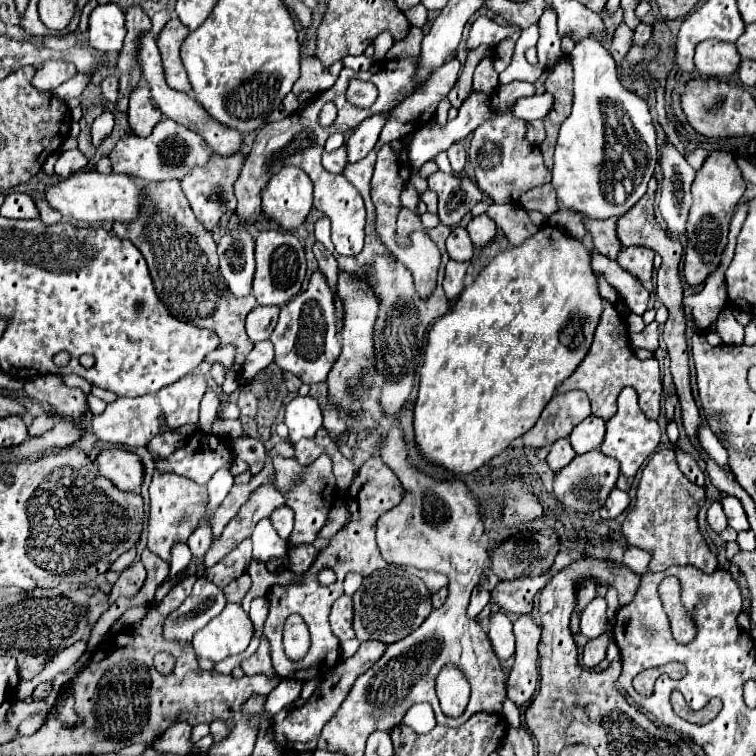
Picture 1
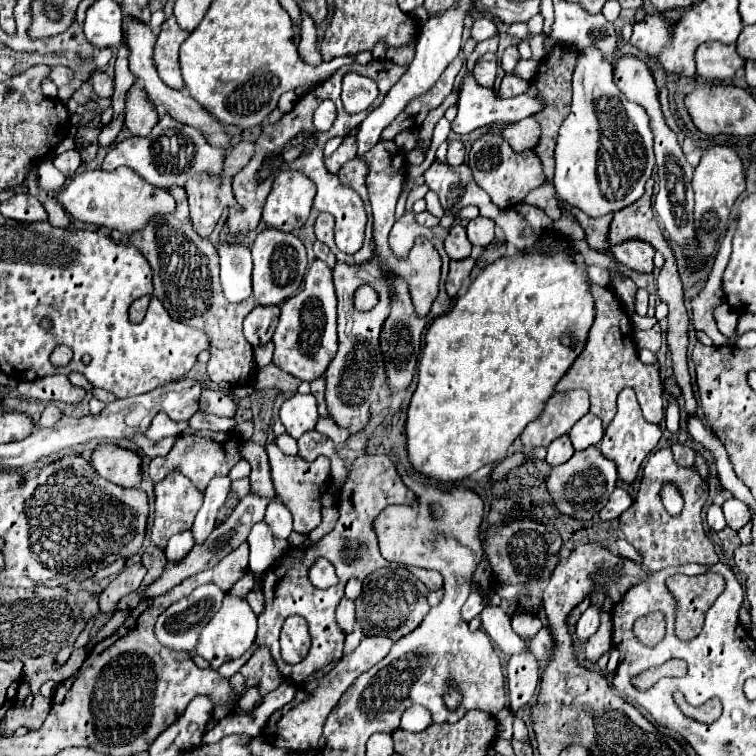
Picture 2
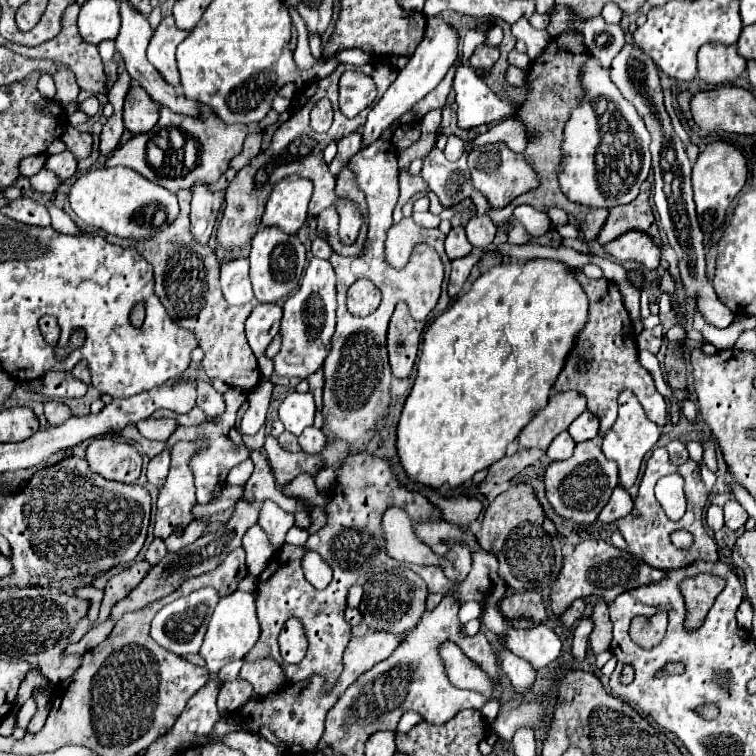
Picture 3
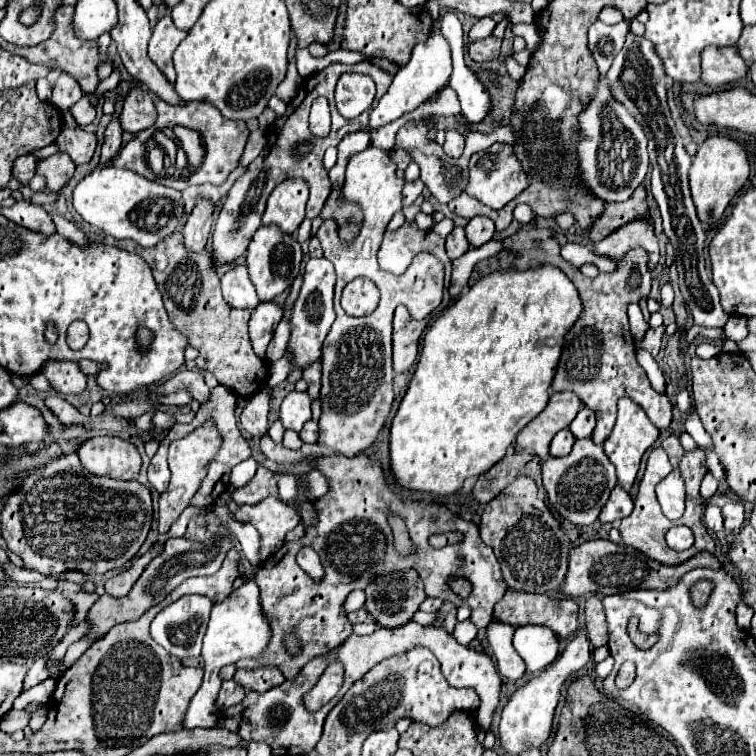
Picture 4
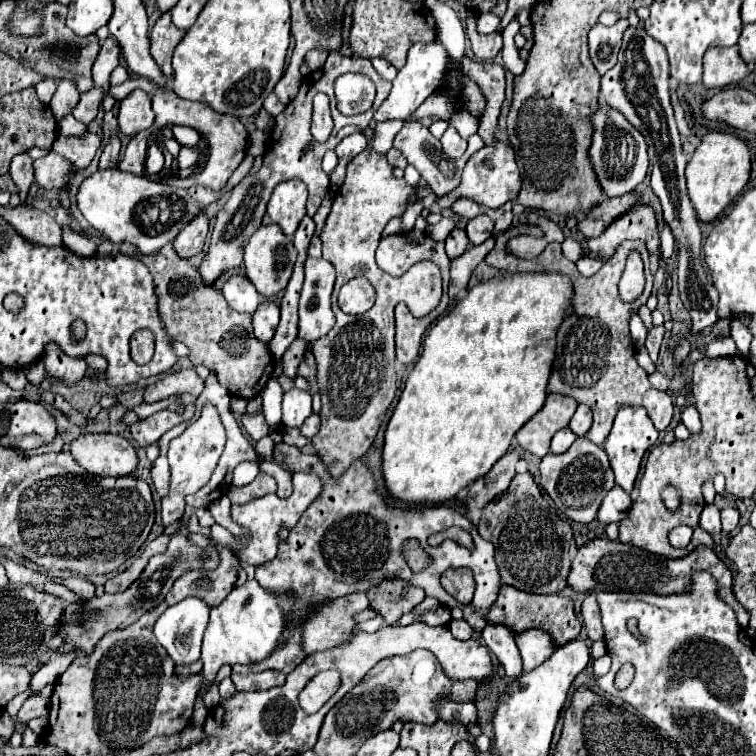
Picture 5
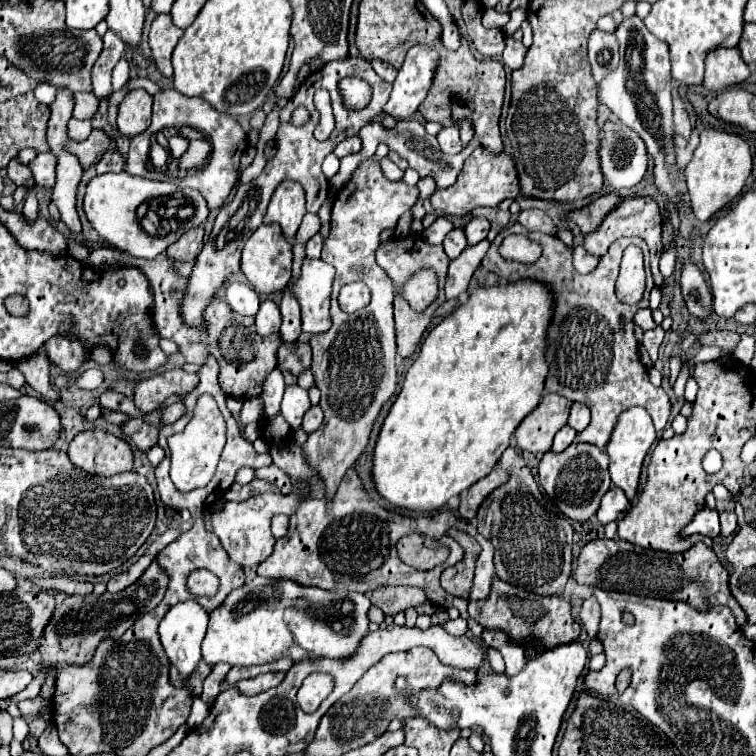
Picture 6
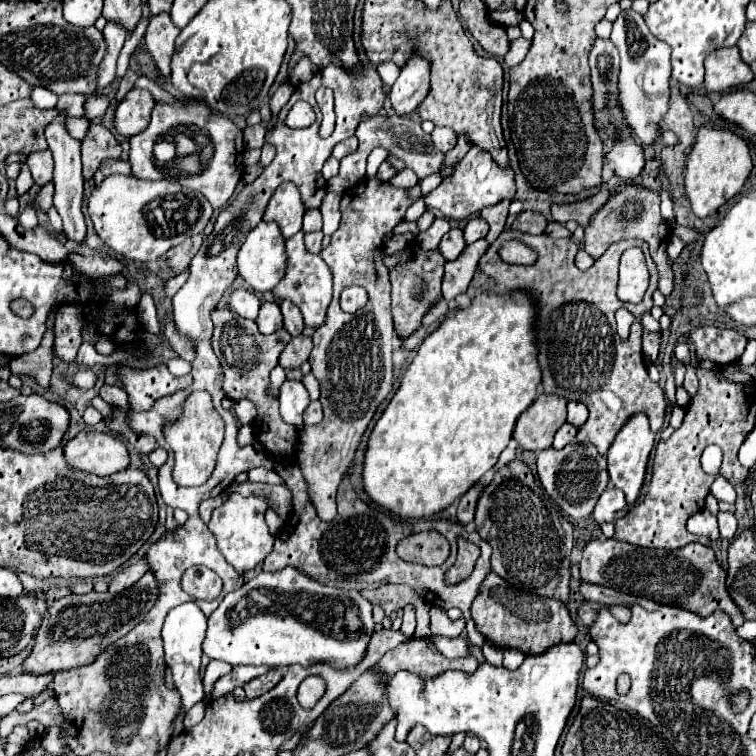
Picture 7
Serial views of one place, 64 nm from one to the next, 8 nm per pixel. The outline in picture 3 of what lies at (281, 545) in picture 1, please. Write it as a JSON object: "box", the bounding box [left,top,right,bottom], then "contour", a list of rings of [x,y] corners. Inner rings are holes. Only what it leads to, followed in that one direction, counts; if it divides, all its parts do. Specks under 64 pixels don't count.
{"box":[242,524,274,576],"contour":[[[256,524],[246,530],[242,538],[242,548],[246,552],[246,566],[252,576],[258,576],[274,554],[274,548],[268,542],[268,536]]]}

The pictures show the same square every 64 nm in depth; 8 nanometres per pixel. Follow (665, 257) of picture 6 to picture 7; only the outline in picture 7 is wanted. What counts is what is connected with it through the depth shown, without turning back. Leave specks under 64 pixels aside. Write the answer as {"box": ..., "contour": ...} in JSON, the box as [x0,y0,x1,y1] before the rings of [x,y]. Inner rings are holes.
{"box":[666,234,685,263],"contour":[[[675,234],[670,236],[670,242],[668,243],[666,252],[672,263],[674,263],[680,256],[684,247],[685,243],[679,237],[677,237]]]}

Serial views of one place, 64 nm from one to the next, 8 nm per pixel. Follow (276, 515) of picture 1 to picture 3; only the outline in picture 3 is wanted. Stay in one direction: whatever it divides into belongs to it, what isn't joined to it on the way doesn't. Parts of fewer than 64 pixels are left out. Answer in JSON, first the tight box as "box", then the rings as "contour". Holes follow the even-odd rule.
{"box":[258,500,294,548],"contour":[[[264,500],[260,508],[260,518],[258,526],[268,534],[268,540],[274,548],[280,548],[284,544],[286,532],[294,526],[294,514],[284,512],[278,504],[272,500]]]}

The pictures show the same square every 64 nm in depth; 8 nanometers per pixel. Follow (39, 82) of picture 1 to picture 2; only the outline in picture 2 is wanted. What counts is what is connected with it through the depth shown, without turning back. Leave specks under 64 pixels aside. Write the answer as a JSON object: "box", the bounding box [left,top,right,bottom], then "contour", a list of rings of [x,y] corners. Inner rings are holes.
{"box":[50,66,74,88],"contour":[[[60,66],[60,68],[52,68],[50,78],[54,80],[54,84],[58,88],[62,88],[62,86],[68,86],[74,80],[74,72],[70,68],[66,68],[66,66]]]}

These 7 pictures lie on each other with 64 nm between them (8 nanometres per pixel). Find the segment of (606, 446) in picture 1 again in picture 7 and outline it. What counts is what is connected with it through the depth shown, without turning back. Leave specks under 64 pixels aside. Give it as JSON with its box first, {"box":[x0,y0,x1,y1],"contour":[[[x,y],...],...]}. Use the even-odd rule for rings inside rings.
{"box":[608,414,654,504],"contour":[[[636,414],[628,424],[618,432],[616,440],[612,442],[612,448],[608,450],[608,472],[610,472],[610,482],[620,488],[626,494],[626,502],[634,504],[640,496],[644,476],[646,476],[646,466],[648,466],[648,456],[654,446],[654,432],[648,426],[648,418],[644,414]]]}

